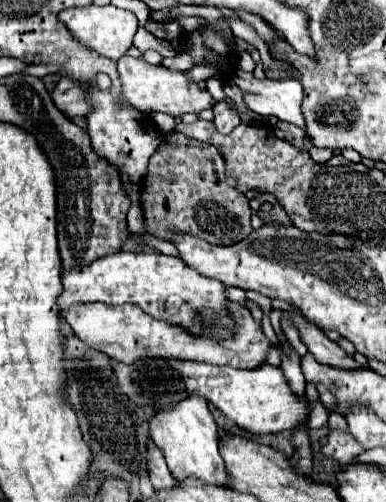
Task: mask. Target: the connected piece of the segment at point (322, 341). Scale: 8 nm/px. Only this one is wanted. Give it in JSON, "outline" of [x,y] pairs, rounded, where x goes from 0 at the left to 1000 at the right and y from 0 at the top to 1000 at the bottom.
{"outline":[[[738,622],[733,633],[749,633],[775,653],[775,669],[780,669],[785,685],[801,693],[801,701],[832,725],[883,733],[883,737],[930,737],[930,733],[940,733],[915,717],[915,709],[904,709],[889,693],[878,693],[873,681],[858,681],[811,641],[790,641],[790,633],[749,625],[749,622]]]}

